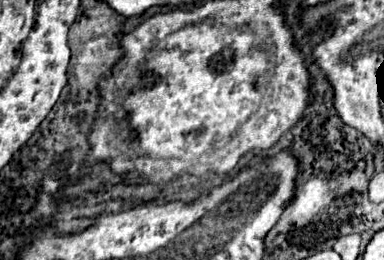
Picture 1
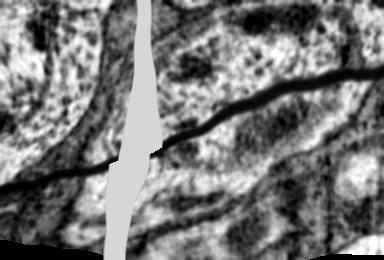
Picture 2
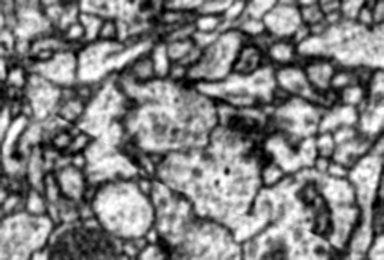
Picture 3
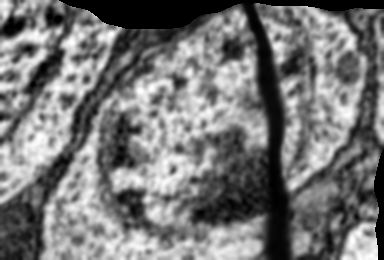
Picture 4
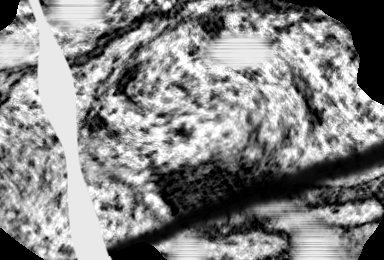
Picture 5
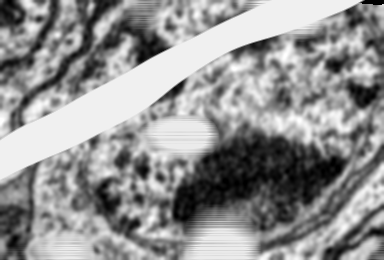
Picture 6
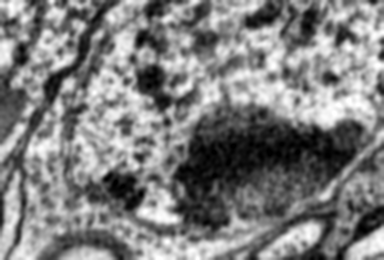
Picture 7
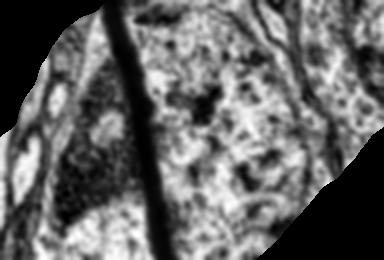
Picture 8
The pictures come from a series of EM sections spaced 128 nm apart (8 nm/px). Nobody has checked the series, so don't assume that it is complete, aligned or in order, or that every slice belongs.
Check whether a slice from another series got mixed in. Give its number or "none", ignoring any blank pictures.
3

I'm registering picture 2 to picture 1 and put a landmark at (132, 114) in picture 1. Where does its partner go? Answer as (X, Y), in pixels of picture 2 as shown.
(192, 117)

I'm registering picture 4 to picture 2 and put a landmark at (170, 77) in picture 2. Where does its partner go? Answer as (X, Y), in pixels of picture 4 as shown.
(150, 102)

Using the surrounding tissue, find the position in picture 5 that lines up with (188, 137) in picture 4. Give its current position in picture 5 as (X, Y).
(220, 110)

